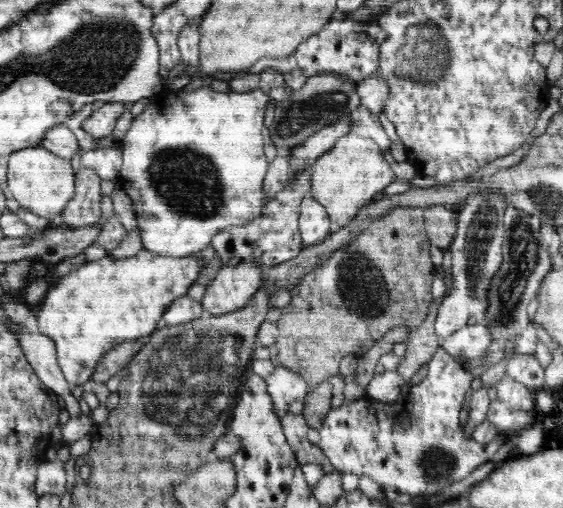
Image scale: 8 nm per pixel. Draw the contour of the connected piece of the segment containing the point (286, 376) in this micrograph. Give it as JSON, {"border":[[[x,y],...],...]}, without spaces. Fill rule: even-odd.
{"border":[[[274,364],[274,372],[265,378],[268,391],[274,402],[274,412],[281,417],[288,412],[288,405],[293,401],[302,401],[310,392],[307,382],[283,365]]]}

